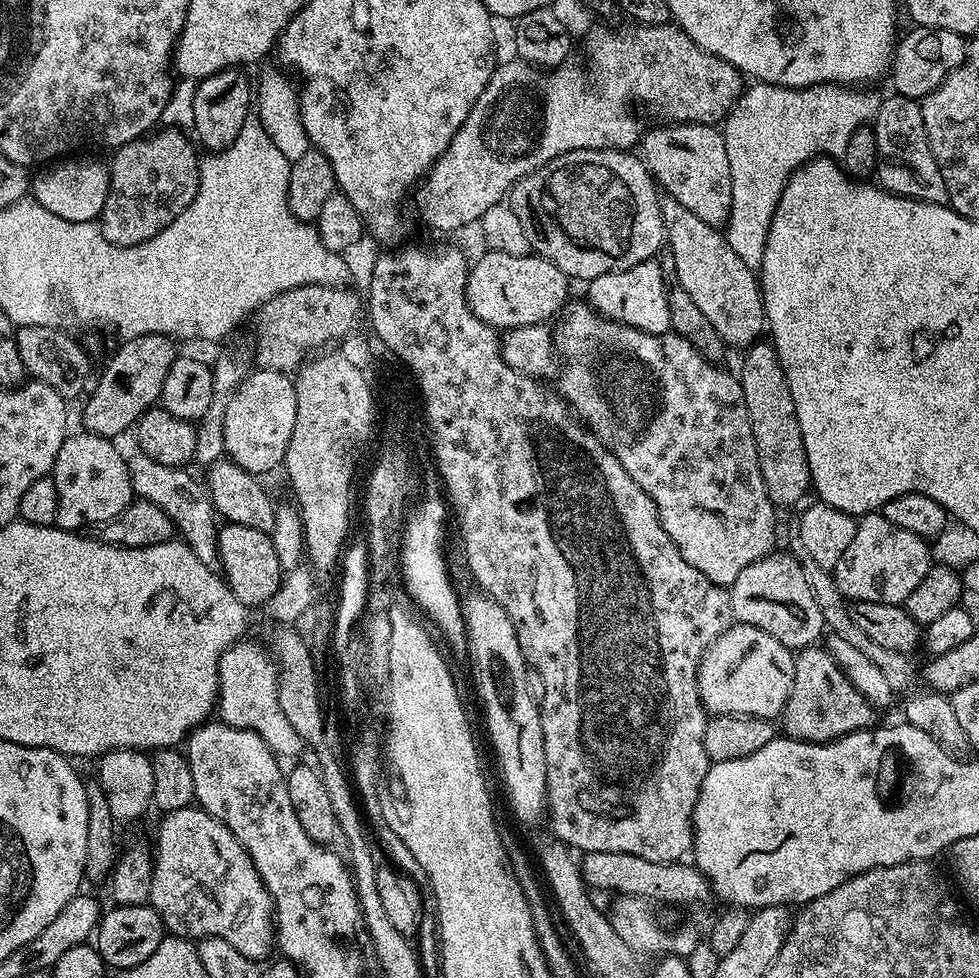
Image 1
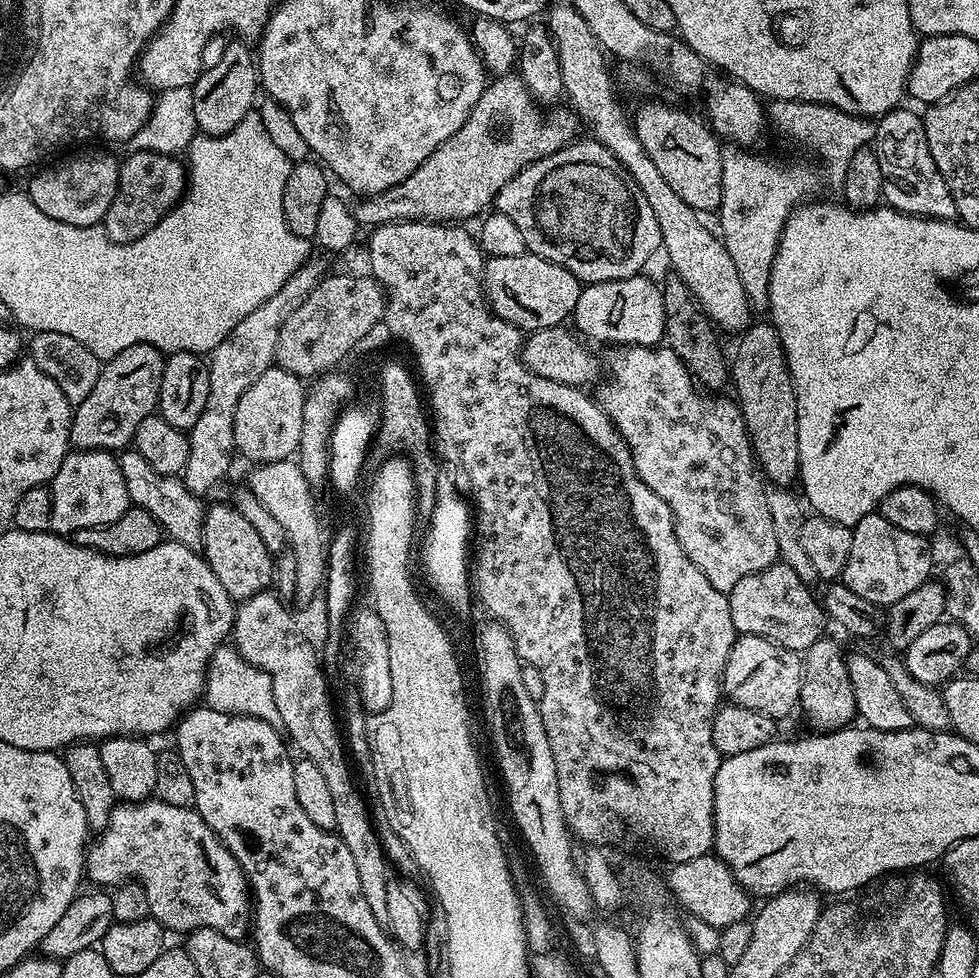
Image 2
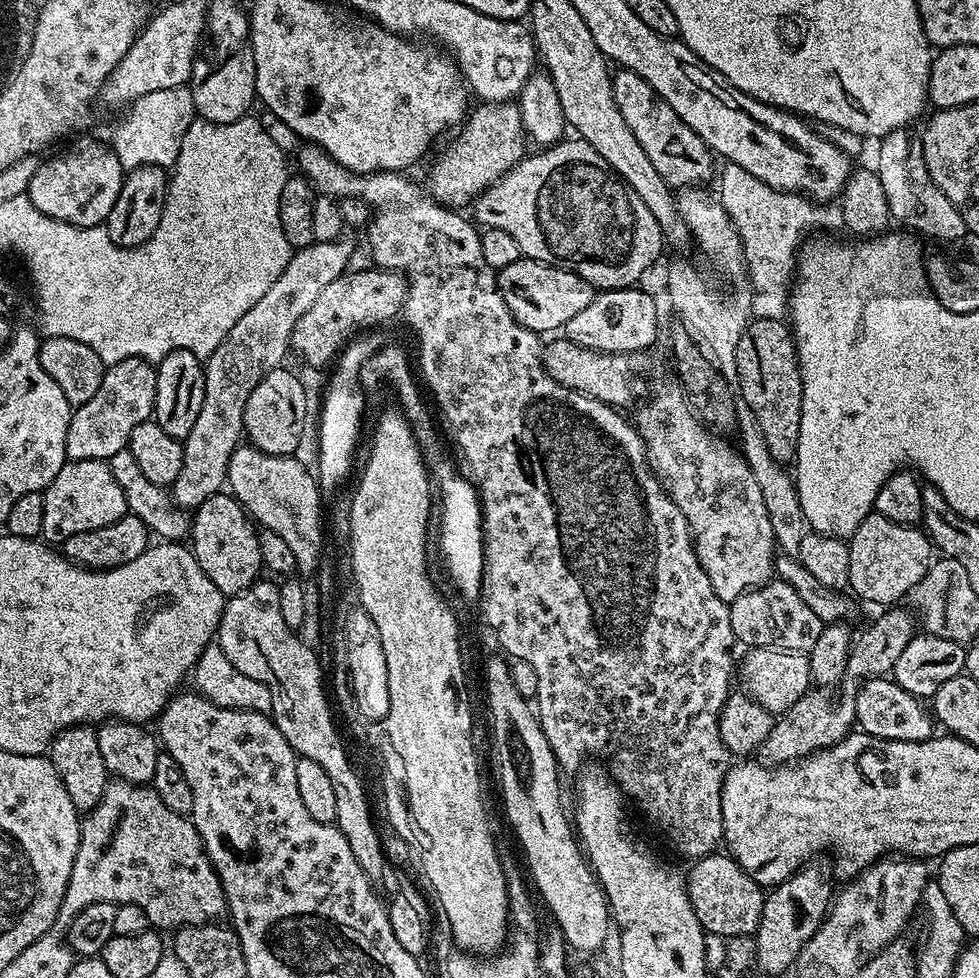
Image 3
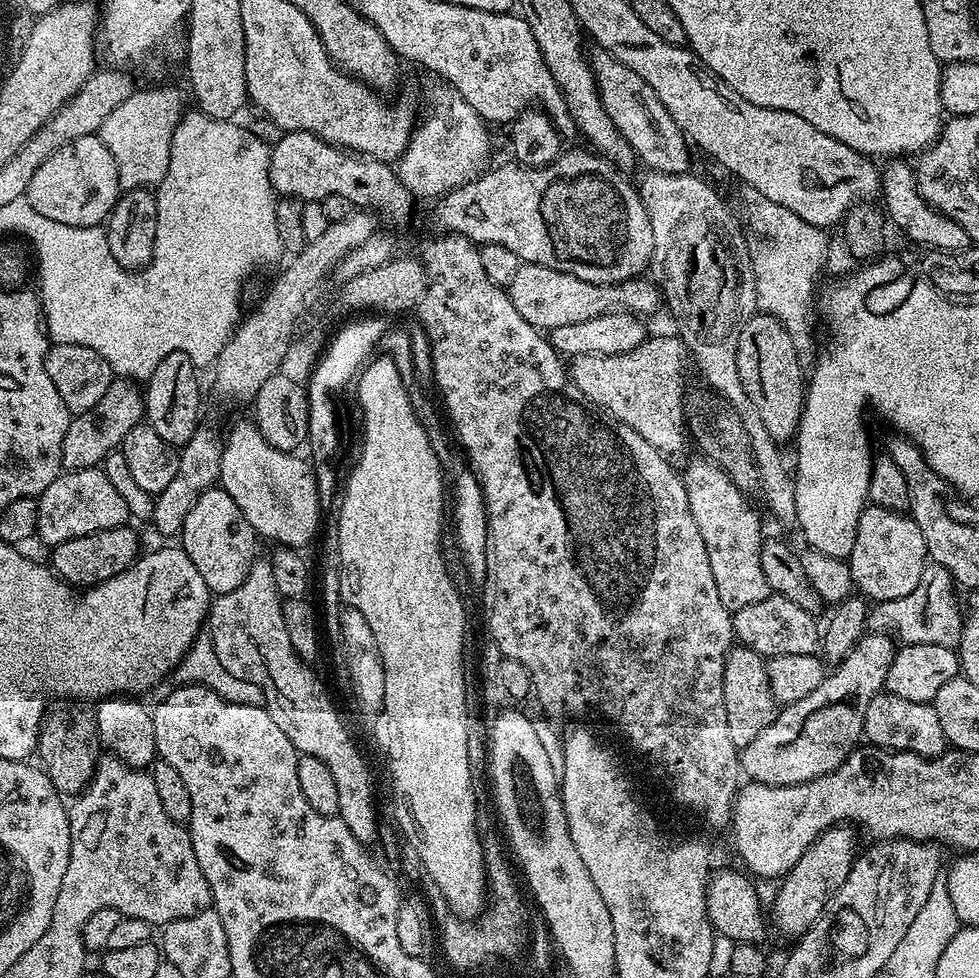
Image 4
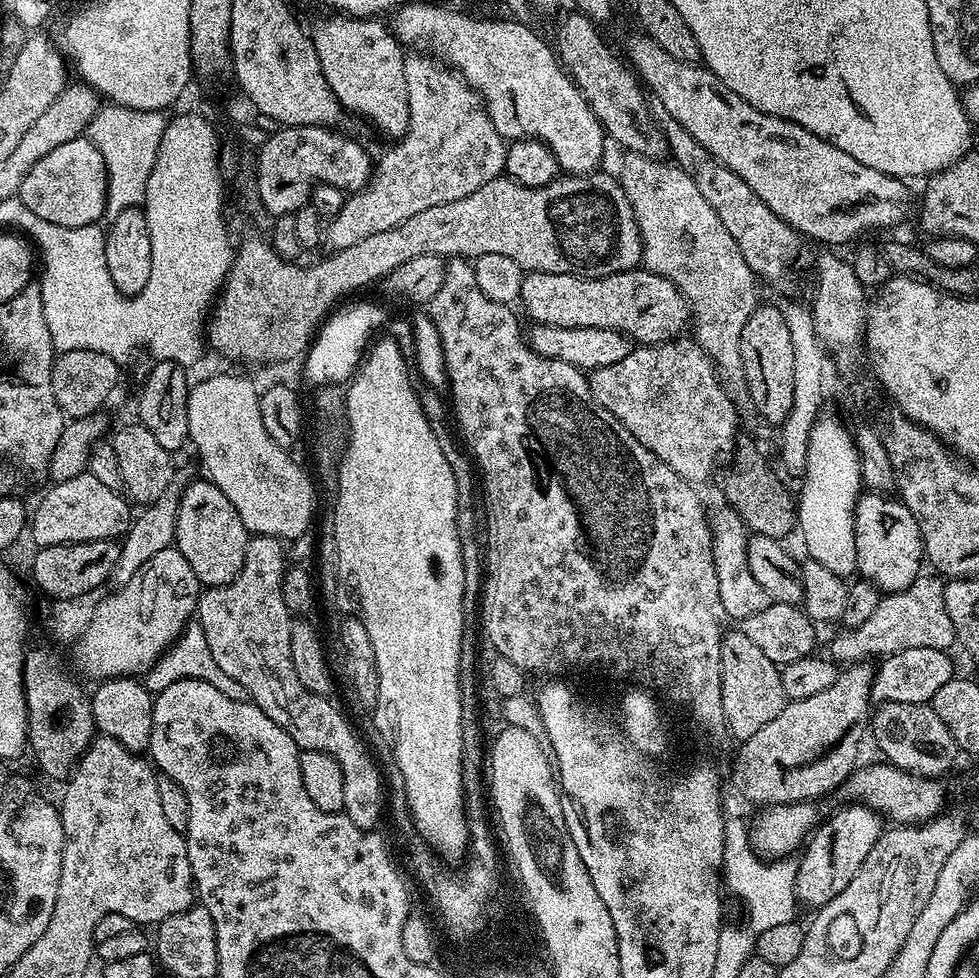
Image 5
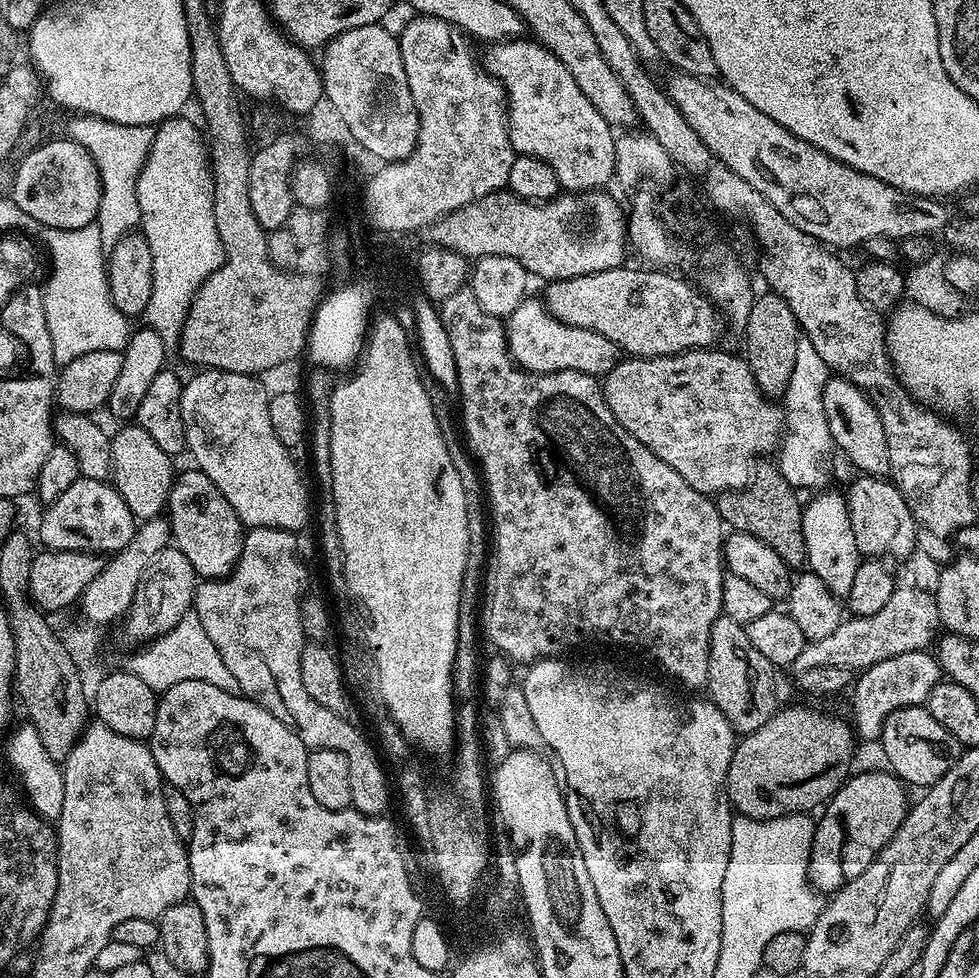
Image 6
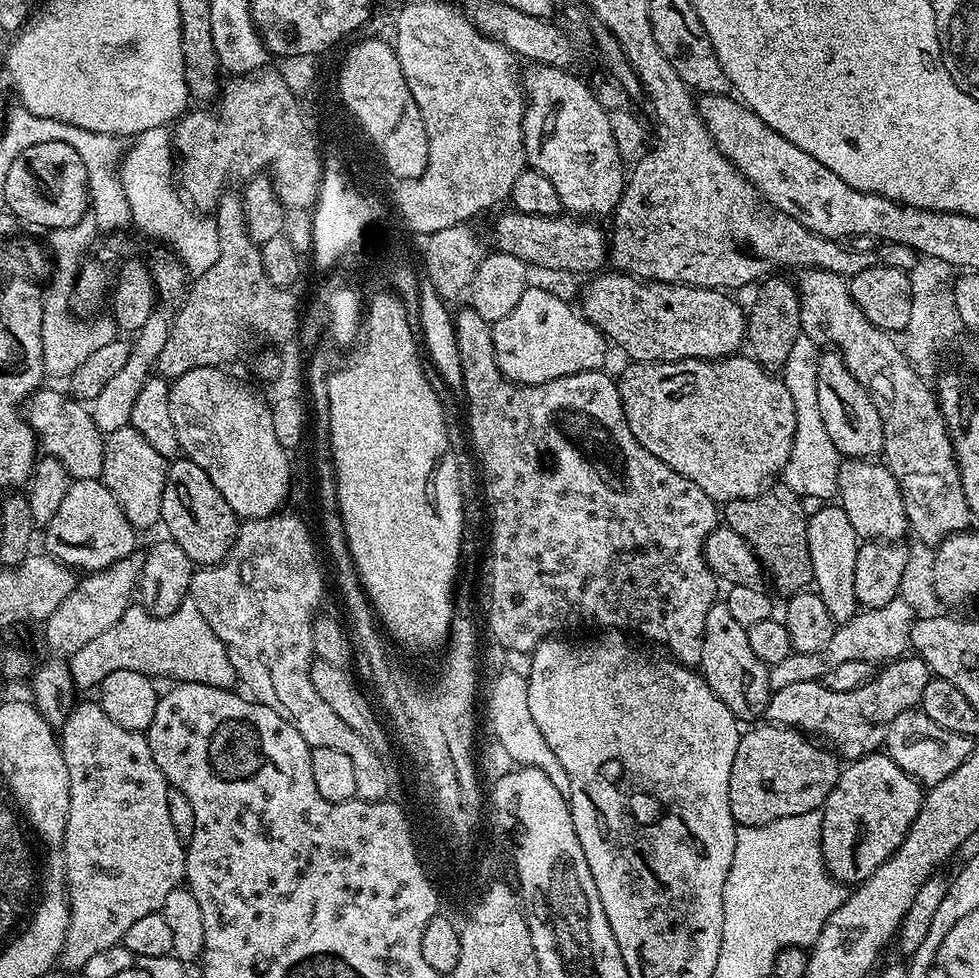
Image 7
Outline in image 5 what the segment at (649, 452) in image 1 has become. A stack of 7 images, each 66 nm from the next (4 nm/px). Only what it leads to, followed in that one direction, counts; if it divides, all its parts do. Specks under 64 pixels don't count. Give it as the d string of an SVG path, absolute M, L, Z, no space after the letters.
M721 506L716 513L711 513L710 523L712 525L712 549L714 550L714 574L718 574L718 594L722 598L722 610L729 621L742 622L750 618L750 614L758 614L758 610L766 610L766 606L772 603L770 594L758 586L754 574L750 574L750 566L746 562L746 546L748 545L749 531L738 518L736 511L727 506Z

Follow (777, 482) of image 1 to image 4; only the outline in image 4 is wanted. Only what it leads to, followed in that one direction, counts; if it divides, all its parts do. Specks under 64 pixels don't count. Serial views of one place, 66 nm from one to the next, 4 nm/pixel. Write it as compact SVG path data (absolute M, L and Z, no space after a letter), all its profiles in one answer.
M757 314L742 326L742 338L738 338L738 378L750 394L750 402L758 406L758 414L766 426L770 438L777 442L791 441L800 428L806 391L806 372L798 362L798 350L786 334L786 326L772 316Z

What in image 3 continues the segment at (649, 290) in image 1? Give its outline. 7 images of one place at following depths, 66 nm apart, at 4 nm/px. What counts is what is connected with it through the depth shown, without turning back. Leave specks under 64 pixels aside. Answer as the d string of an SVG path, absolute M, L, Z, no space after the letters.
M633 286L597 291L590 306L586 306L586 310L581 313L574 314L574 318L564 324L562 336L578 346L599 352L644 352L655 342L659 328L660 316L656 313L655 302L640 286Z

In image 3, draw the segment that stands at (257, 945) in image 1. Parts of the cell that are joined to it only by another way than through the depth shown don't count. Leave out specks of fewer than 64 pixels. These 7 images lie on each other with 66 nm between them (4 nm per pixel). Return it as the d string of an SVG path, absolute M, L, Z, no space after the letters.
M118 779L109 783L98 806L81 819L78 854L62 898L59 923L68 926L91 903L138 906L147 914L149 925L156 930L175 930L185 924L211 924L219 921L226 912L222 882L204 853L204 843L191 819L174 814L151 786L127 784Z

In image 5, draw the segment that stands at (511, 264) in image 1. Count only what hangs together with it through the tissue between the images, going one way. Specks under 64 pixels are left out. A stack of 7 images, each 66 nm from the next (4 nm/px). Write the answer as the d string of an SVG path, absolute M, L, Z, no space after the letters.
M637 266L609 276L575 276L529 272L522 282L519 303L536 324L563 328L601 328L623 332L637 345L665 344L689 327L690 313L684 296L666 278Z

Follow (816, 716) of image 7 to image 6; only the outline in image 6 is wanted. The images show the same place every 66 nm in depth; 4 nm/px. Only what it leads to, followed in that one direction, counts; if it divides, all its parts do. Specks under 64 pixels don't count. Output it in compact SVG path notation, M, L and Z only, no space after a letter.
M928 650L922 652L907 652L906 654L894 654L894 658L886 658L874 666L863 669L863 671L855 677L854 687L851 689L851 692L853 692L850 723L855 735L859 737L859 739L861 736L864 740L872 740L872 742L879 741L880 731L888 715L899 708L914 708L923 705L925 701L927 701L930 690L934 690L934 686L940 683L941 679L942 673L940 664L936 661L935 655Z

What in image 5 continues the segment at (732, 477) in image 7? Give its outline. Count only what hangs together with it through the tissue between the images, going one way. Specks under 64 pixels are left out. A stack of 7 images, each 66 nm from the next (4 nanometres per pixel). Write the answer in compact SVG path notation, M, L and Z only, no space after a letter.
M684 339L633 347L632 352L619 362L591 369L588 389L603 408L610 410L610 414L614 414L614 418L618 418L618 422L622 422L622 426L626 426L626 430L630 430L630 434L634 434L634 438L646 446L646 450L666 462L674 474L693 486L700 486L719 466L720 460L727 461L731 457L738 439L738 413L720 384L720 377L711 358L697 346L695 339Z

